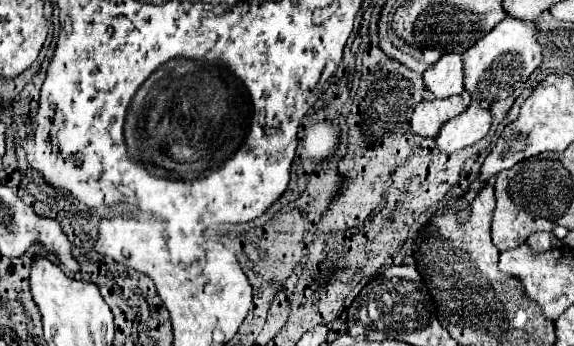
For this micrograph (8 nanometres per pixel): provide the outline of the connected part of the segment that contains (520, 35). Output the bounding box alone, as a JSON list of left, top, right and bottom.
[461,17,541,107]

